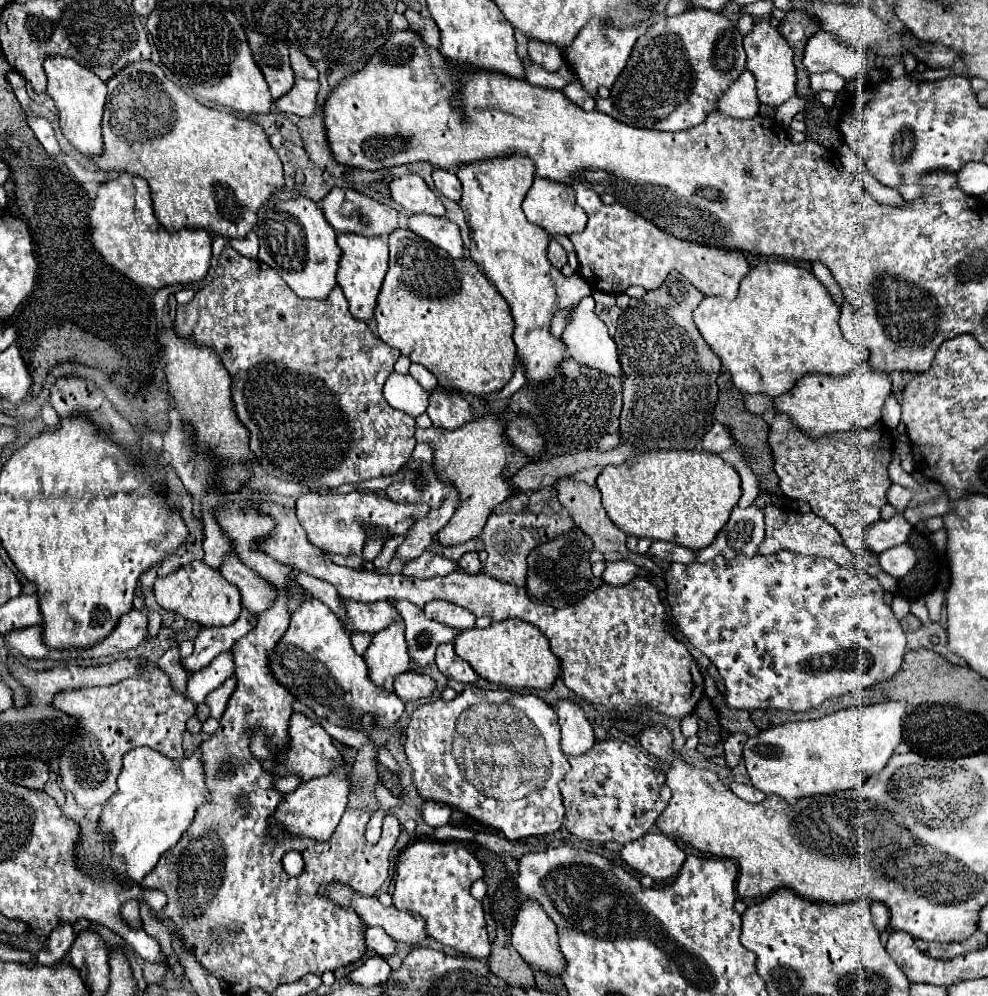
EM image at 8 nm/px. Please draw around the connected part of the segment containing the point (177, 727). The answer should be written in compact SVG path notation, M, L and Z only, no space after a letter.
M148 663L142 673L138 673L136 677L128 677L116 685L108 685L108 687L84 687L84 689L74 689L74 691L60 691L56 695L56 699L52 699L52 705L74 717L76 725L72 727L72 743L70 747L64 751L64 755L60 757L60 767L58 773L62 777L64 789L68 793L74 795L74 801L84 807L96 807L96 805L104 805L114 793L116 793L116 779L120 775L122 769L122 755L130 749L136 747L150 747L154 751L160 751L162 755L170 757L170 759L180 759L184 757L184 749L182 749L182 735L186 731L186 721L194 715L196 705L192 705L192 701L188 701L188 697L184 697L184 693L178 693L172 687L170 677L154 663Z

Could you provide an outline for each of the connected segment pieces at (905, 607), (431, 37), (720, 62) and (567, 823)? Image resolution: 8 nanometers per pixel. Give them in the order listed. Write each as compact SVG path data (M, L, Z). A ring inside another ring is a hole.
M896 595L894 601L892 601L892 611L894 611L894 615L896 615L898 619L902 619L902 617L906 617L906 615L910 613L910 603L908 603L904 597Z
M406 9L404 17L410 25L410 31L418 33L428 47L434 47L434 49L440 47L440 31L438 31L436 23L432 21L432 17L424 17L424 15L420 15L418 11L412 11L412 9Z
M690 9L674 17L660 17L636 41L624 71L610 89L610 97L596 97L596 109L632 127L656 131L684 131L694 125L700 125L708 117L708 113L716 109L720 93L724 93L744 69L746 53L742 47L742 35L734 33L732 23L722 13Z
M618 739L596 741L590 753L568 757L570 771L560 781L564 801L564 829L594 843L630 843L644 837L670 801L664 771L644 751Z

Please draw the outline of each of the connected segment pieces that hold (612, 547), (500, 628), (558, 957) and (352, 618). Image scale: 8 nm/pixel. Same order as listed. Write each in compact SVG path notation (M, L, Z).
M558 479L556 481L556 491L558 491L558 499L560 503L566 507L566 511L572 515L574 523L580 525L584 529L584 533L594 541L594 549L602 551L606 561L632 561L634 565L646 569L648 573L656 575L656 577L662 577L662 569L648 557L648 555L640 555L640 553L632 553L628 551L626 547L626 533L620 531L606 515L606 509L602 507L600 503L600 491L594 489L594 487L588 487L586 483L578 483L578 481L572 481L572 479Z
M520 619L492 621L484 629L460 631L454 639L454 651L458 657L486 681L502 687L528 687L528 689L550 689L560 675L560 661L550 653L548 639L530 623Z
M524 899L518 907L518 913L514 917L512 927L512 947L522 955L522 959L532 965L534 969L546 973L546 975L560 975L564 971L564 957L558 951L558 933L556 925L548 919L540 903L532 899Z
M342 599L346 609L346 619L342 621L348 635L352 633L376 633L398 619L398 611L388 601L376 603L356 603Z

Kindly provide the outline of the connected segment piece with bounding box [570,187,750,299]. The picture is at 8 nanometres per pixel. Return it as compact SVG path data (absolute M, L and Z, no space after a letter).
M578 187L576 201L586 211L588 223L582 233L570 235L570 241L580 261L578 273L596 291L620 295L632 285L640 285L650 291L660 287L668 277L668 273L678 271L702 295L732 299L738 293L738 285L742 277L750 271L748 261L740 253L734 253L734 251L728 253L724 249L694 245L694 243L670 237L654 223L644 221L640 215L636 215L634 211L626 209L620 203L604 205L592 189Z

